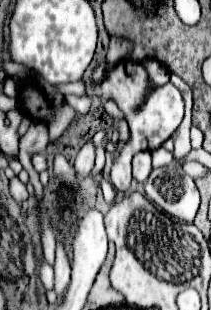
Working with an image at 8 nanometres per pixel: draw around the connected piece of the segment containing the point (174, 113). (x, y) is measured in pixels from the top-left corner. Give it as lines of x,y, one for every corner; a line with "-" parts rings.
124,59
108,71
106,79
100,85
100,97
104,101
112,99
120,107
120,111
126,115
126,121
130,125
130,141
120,149
120,155
116,157
112,167
114,187
126,193
132,183
132,171
130,171
132,155
144,149
158,149
176,131
176,127
180,125
184,117
184,101
180,91
172,83
162,87
152,87
146,69
132,59

